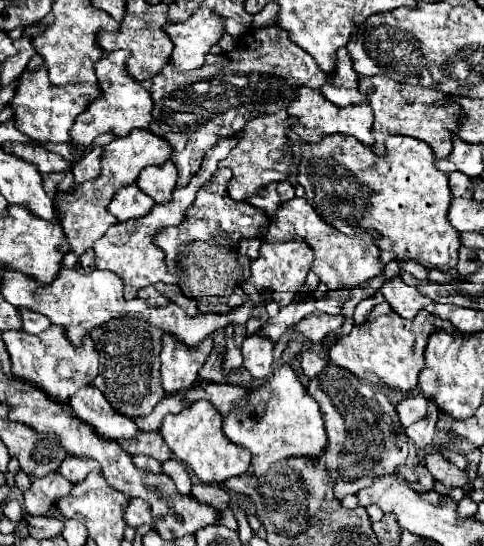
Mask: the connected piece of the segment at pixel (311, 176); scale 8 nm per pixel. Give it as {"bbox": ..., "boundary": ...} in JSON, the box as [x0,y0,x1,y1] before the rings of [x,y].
{"bbox":[298,134,462,272],"boundary":[[[330,134],[320,144],[304,144],[298,162],[298,182],[306,190],[306,200],[318,212],[318,216],[336,230],[342,230],[344,234],[374,234],[376,246],[394,252],[402,262],[416,260],[424,268],[438,268],[444,272],[456,268],[462,242],[460,232],[454,230],[446,218],[452,202],[448,176],[438,172],[434,152],[418,138],[390,136],[386,140],[386,148],[388,154],[378,156],[348,134]]]}

